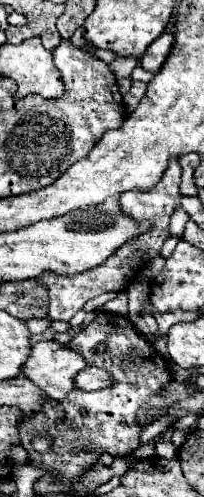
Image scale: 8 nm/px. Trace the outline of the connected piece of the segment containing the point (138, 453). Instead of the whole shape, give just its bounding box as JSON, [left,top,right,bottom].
[126,443,156,461]

